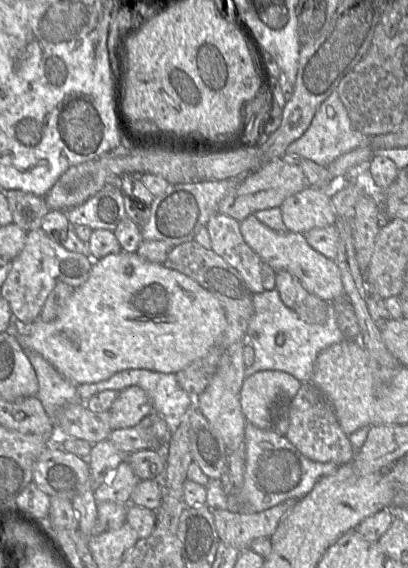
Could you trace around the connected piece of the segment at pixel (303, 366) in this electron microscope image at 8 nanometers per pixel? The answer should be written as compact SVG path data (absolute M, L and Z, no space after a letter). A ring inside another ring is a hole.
M275 288L253 295L253 315L248 325L246 340L254 349L255 361L245 370L245 378L260 371L282 371L301 383L311 383L318 354L323 349L345 340L345 337L338 327L333 304L328 303L327 319L324 324L309 324L284 305ZM279 334L283 334L285 338L281 346L276 344L276 336Z

